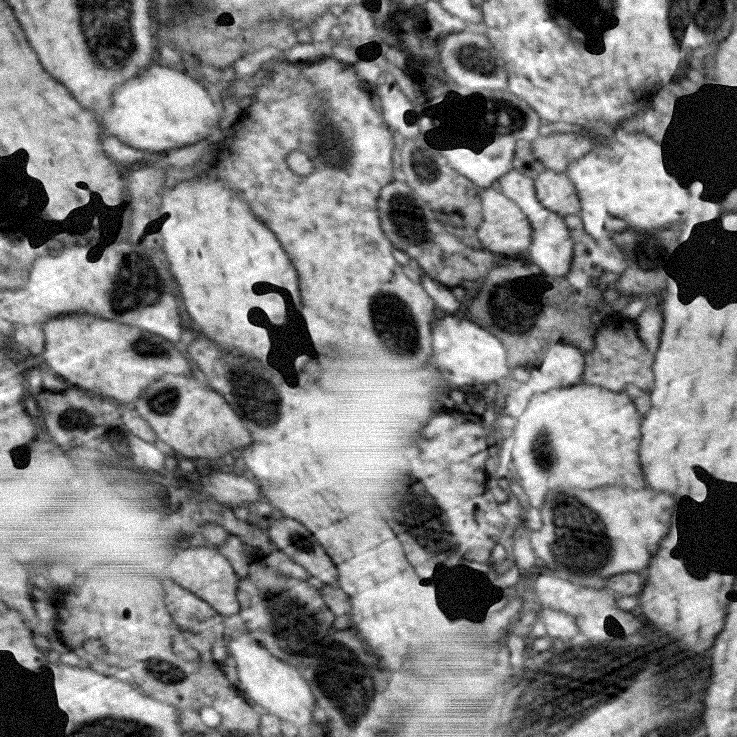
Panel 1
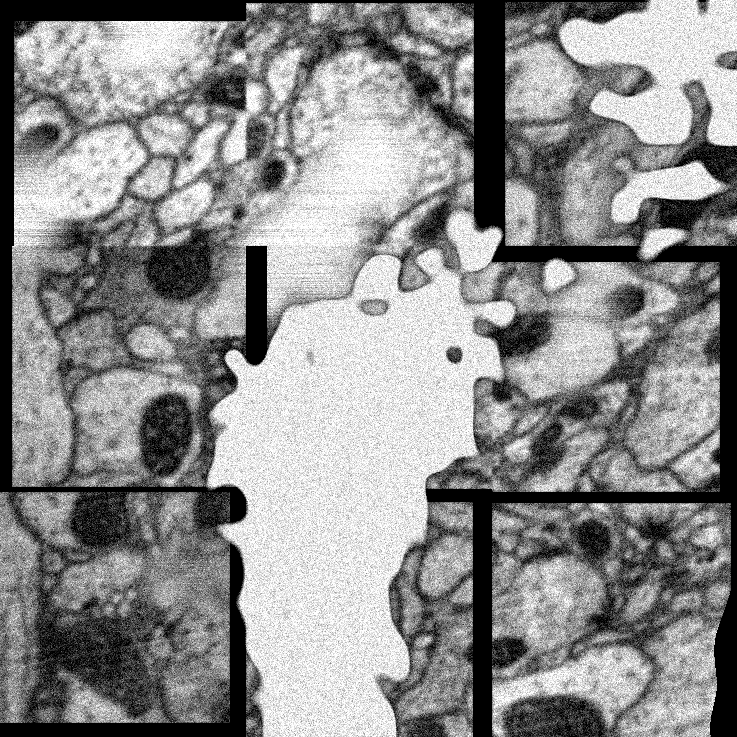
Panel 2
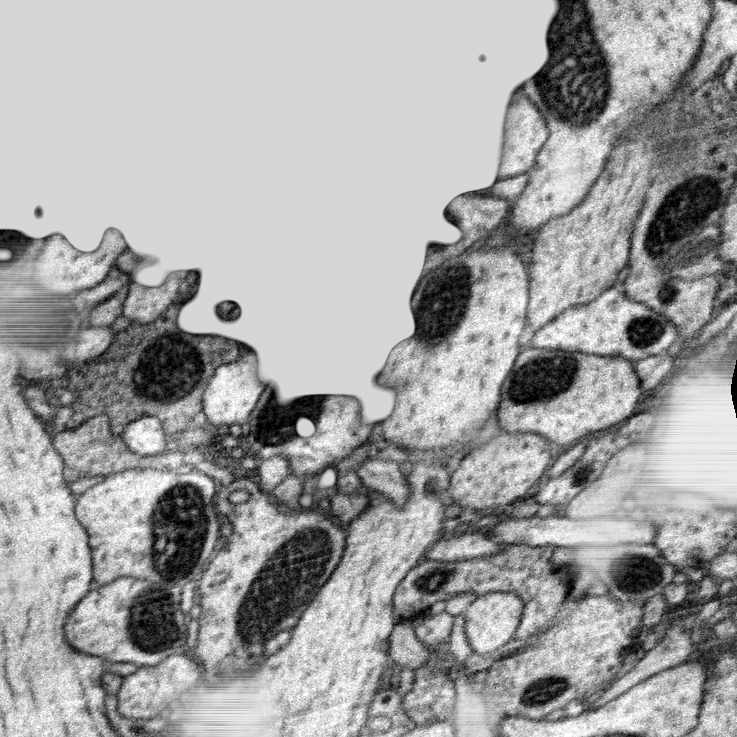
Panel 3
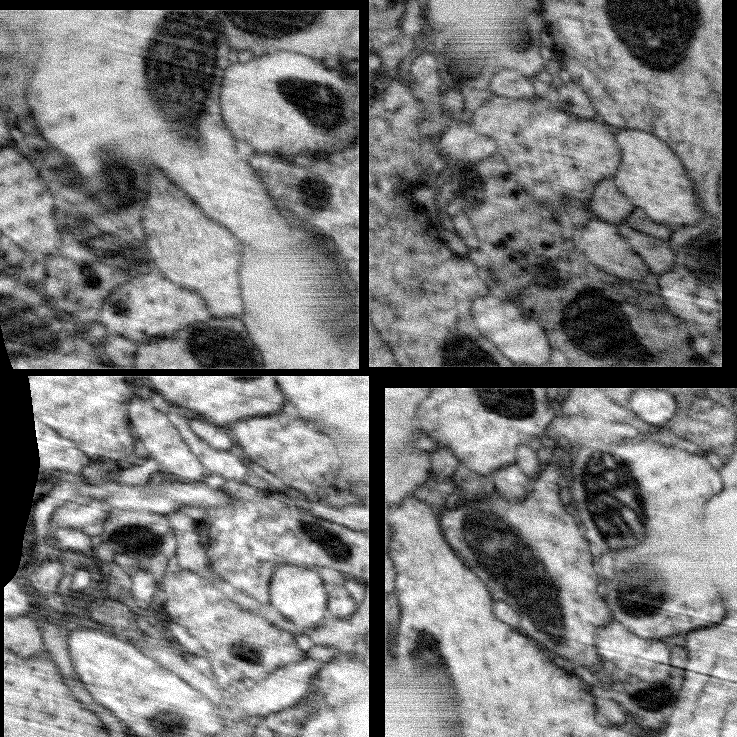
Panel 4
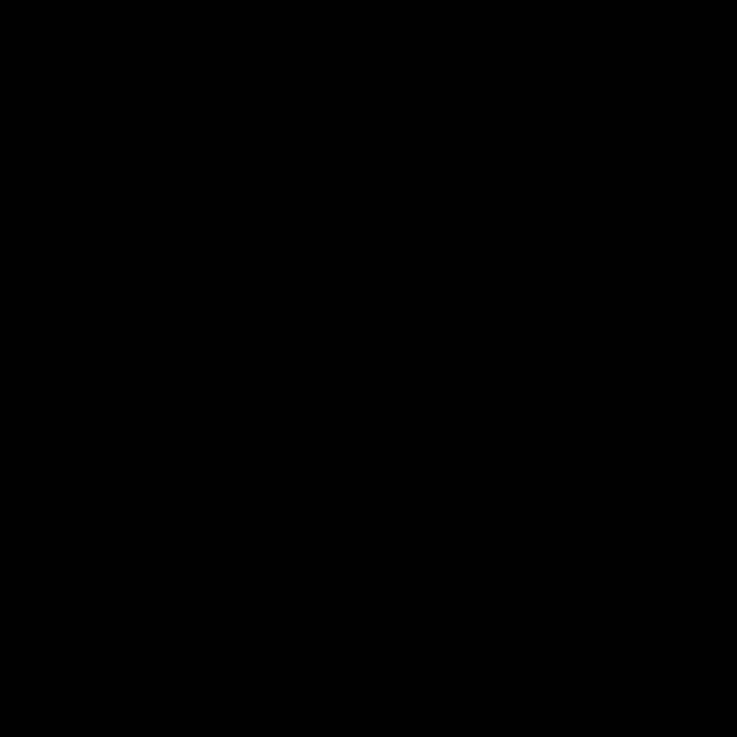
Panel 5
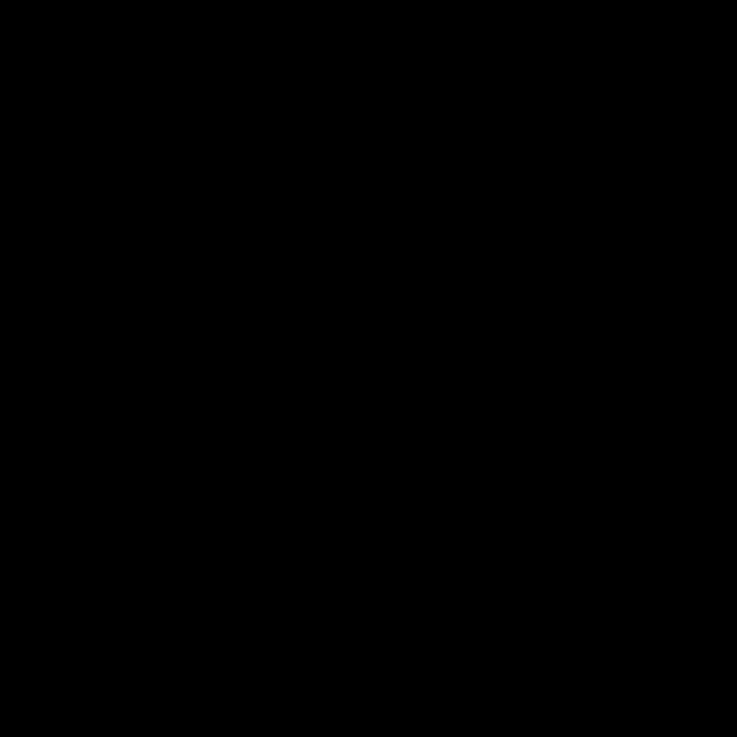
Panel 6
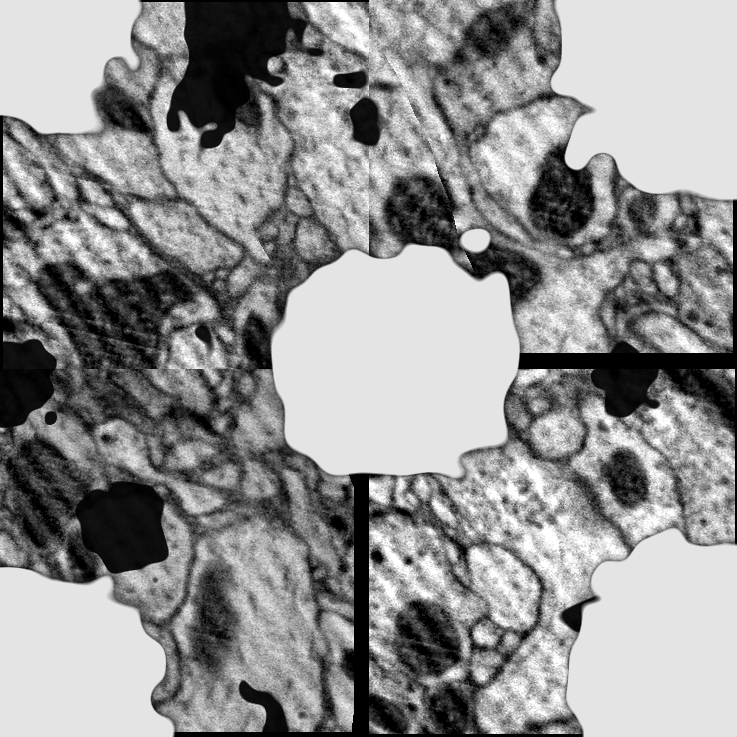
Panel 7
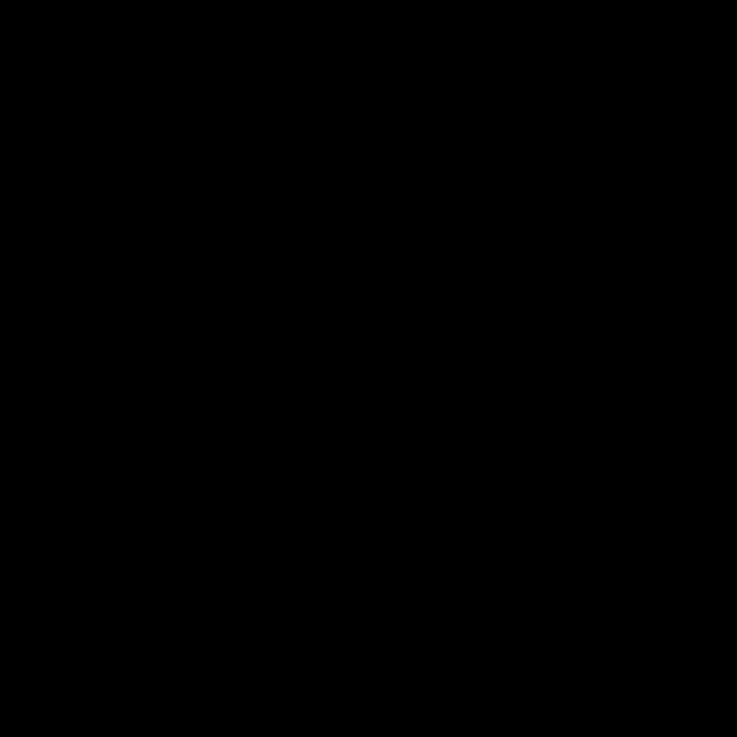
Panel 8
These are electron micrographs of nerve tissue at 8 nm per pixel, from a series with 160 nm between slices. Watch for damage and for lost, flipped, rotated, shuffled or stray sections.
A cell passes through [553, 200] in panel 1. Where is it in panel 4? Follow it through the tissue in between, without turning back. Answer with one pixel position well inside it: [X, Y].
[608, 203]

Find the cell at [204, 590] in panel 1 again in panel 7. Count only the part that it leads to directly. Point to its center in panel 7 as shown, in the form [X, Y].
[196, 357]

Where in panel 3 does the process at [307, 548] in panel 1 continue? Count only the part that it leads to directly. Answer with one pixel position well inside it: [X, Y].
[527, 572]

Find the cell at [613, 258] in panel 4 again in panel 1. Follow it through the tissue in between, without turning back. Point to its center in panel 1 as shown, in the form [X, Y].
[507, 230]

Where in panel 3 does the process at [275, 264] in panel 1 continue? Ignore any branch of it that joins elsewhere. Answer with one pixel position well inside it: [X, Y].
[439, 379]

